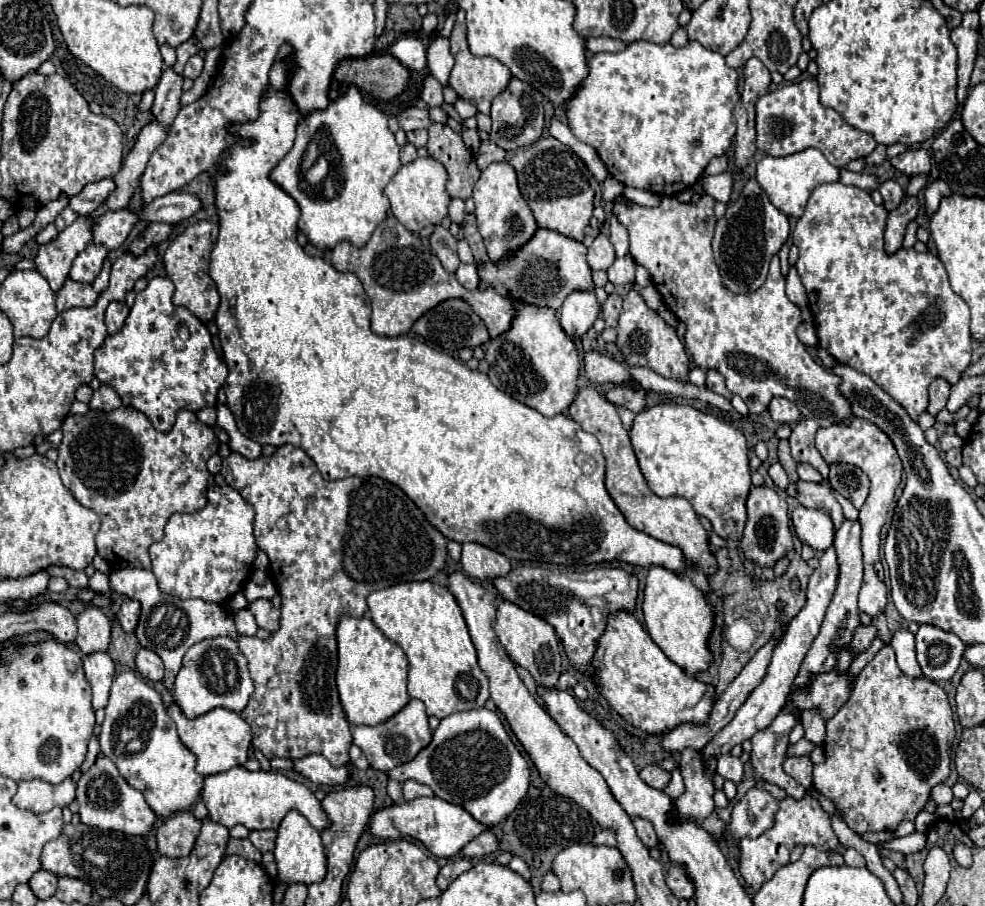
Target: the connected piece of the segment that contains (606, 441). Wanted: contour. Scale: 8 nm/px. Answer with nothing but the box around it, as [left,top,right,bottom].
[567,387,717,573]

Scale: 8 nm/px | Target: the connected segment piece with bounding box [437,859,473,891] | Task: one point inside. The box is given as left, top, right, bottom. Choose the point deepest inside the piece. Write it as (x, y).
(451, 871)

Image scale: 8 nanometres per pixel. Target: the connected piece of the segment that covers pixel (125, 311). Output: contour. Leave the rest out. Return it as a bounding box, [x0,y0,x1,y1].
[105,301,129,335]

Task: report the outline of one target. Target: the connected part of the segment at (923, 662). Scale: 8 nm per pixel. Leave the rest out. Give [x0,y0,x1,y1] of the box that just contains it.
[917,625,967,681]

